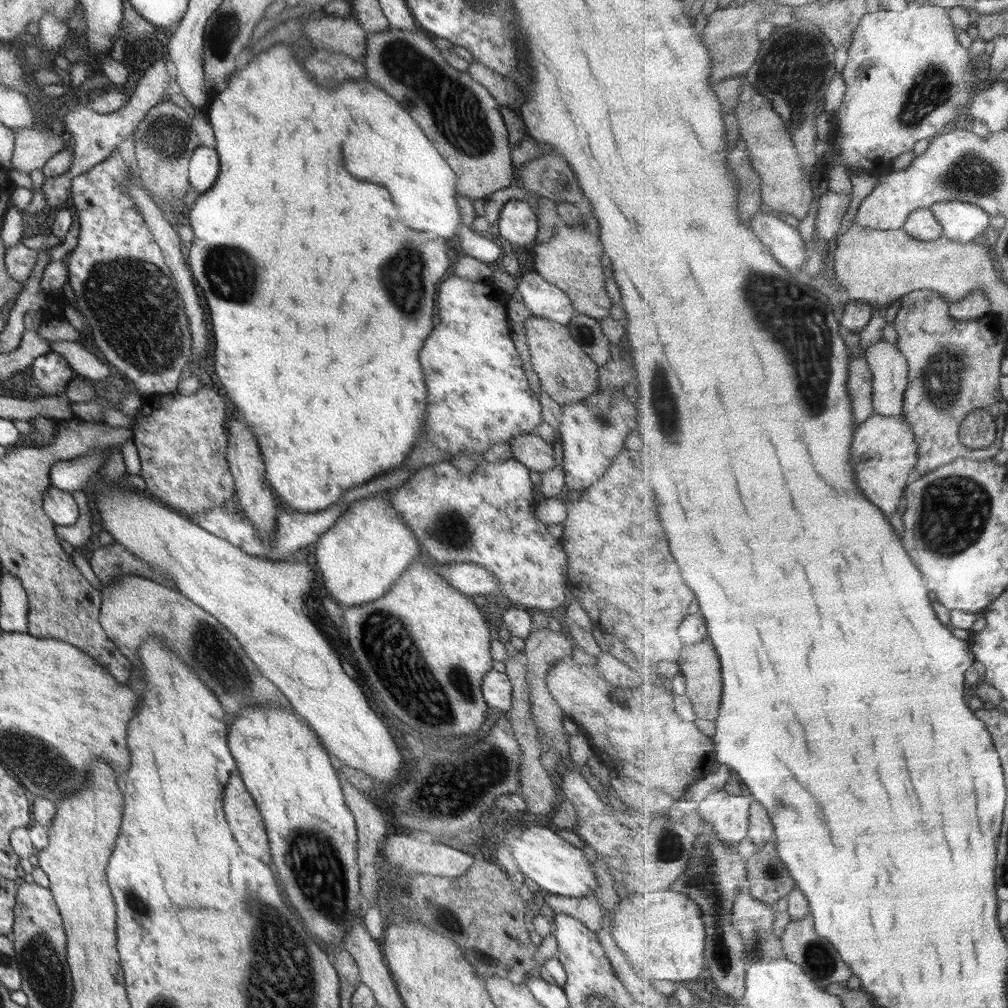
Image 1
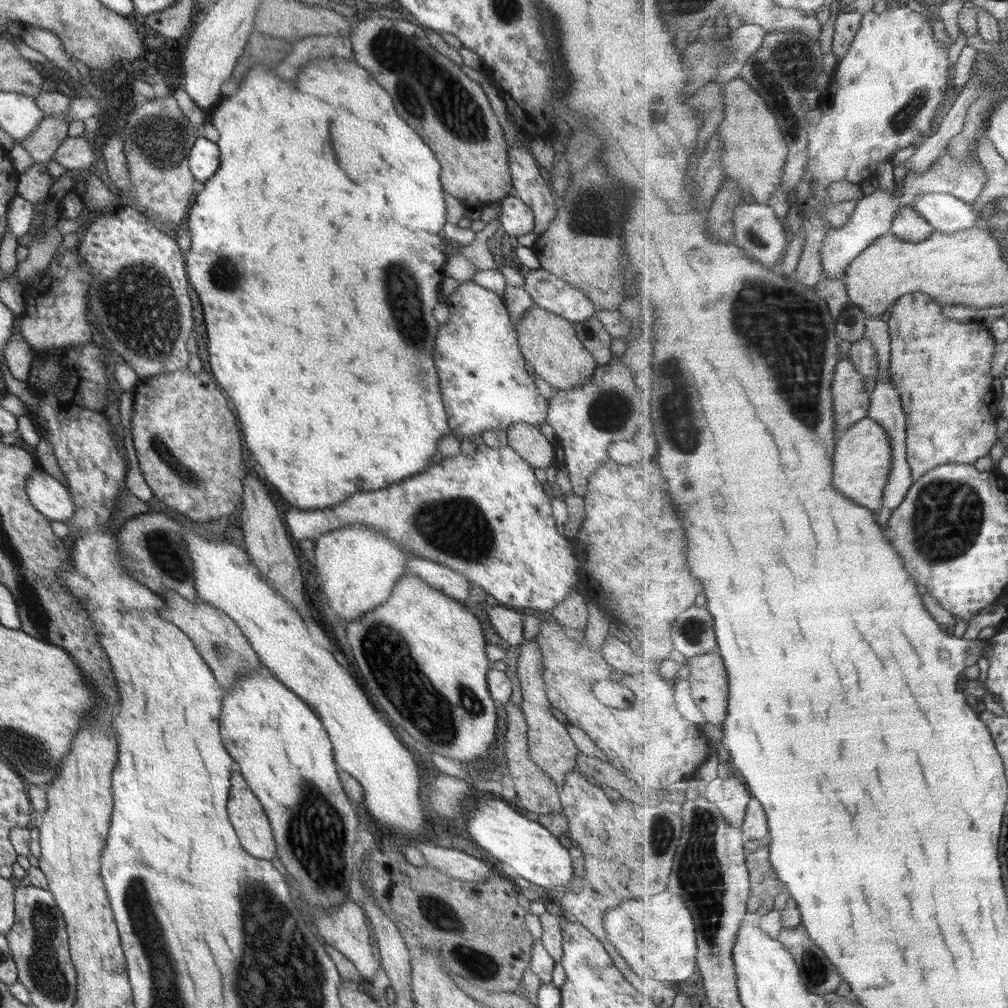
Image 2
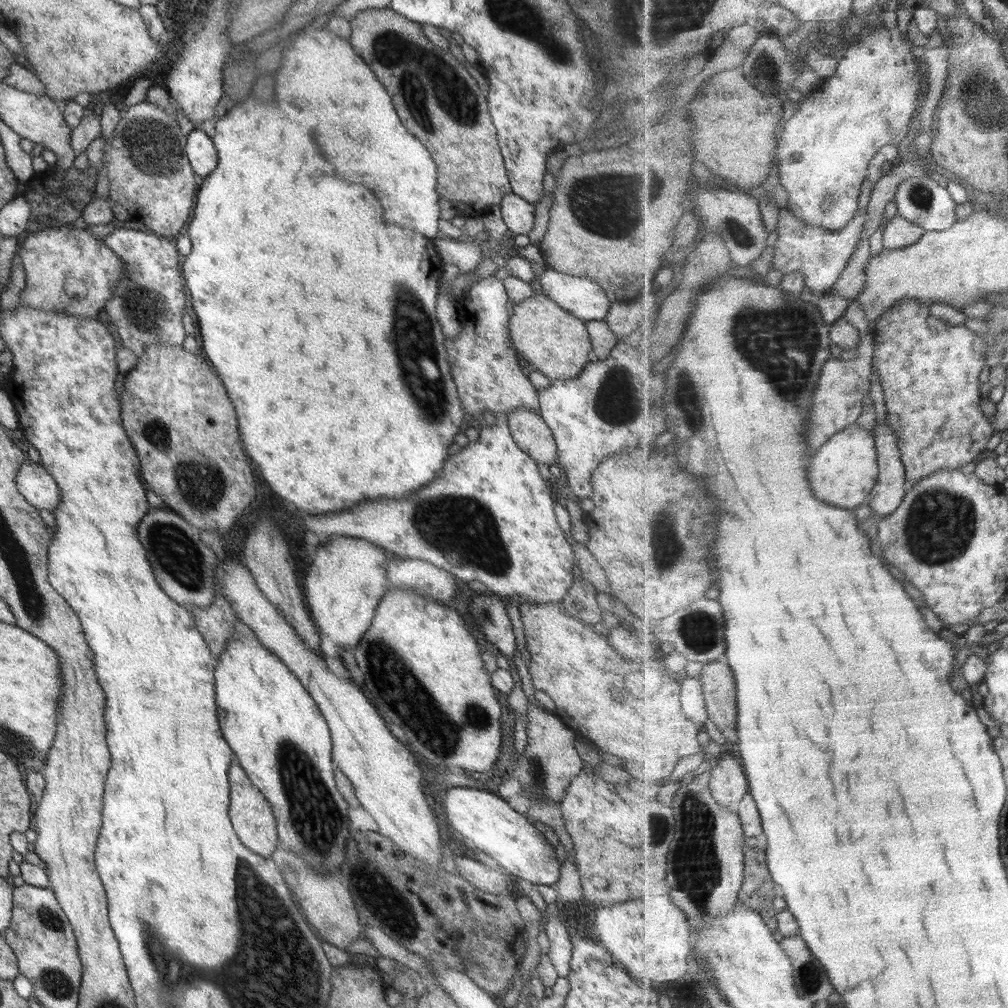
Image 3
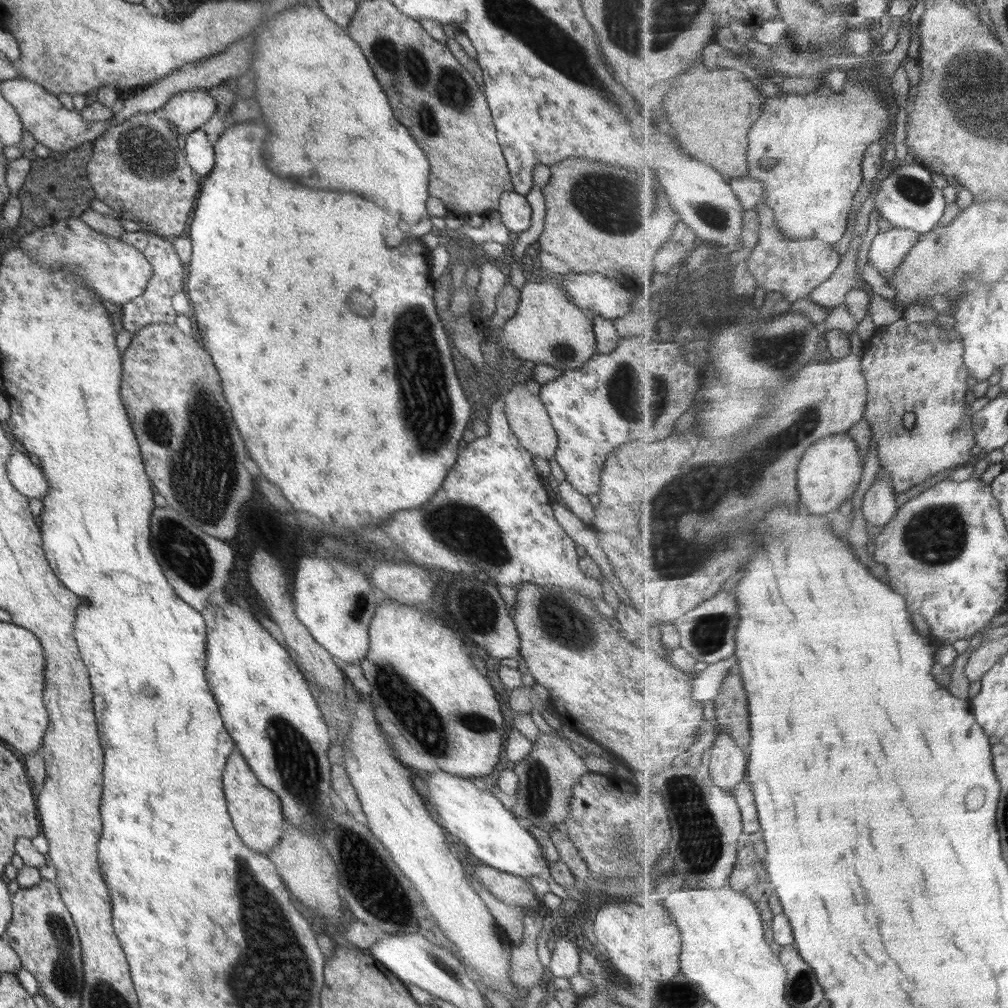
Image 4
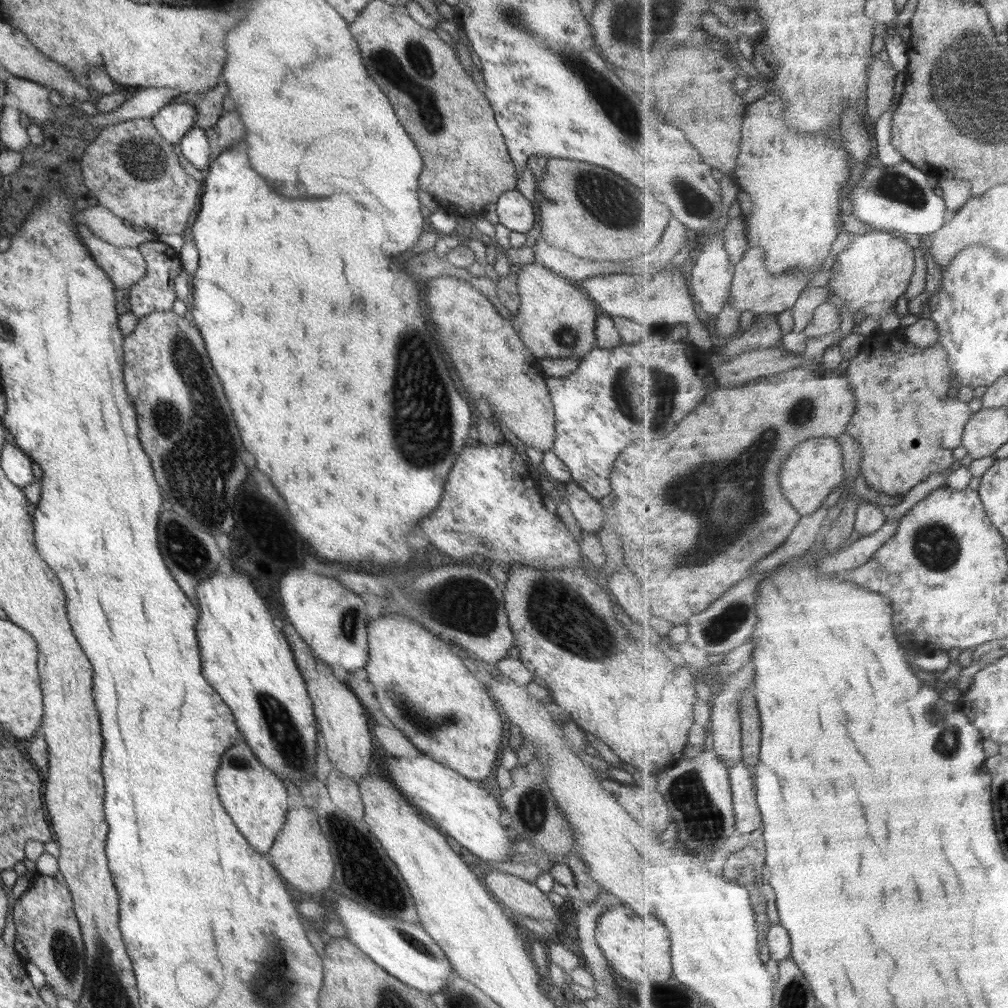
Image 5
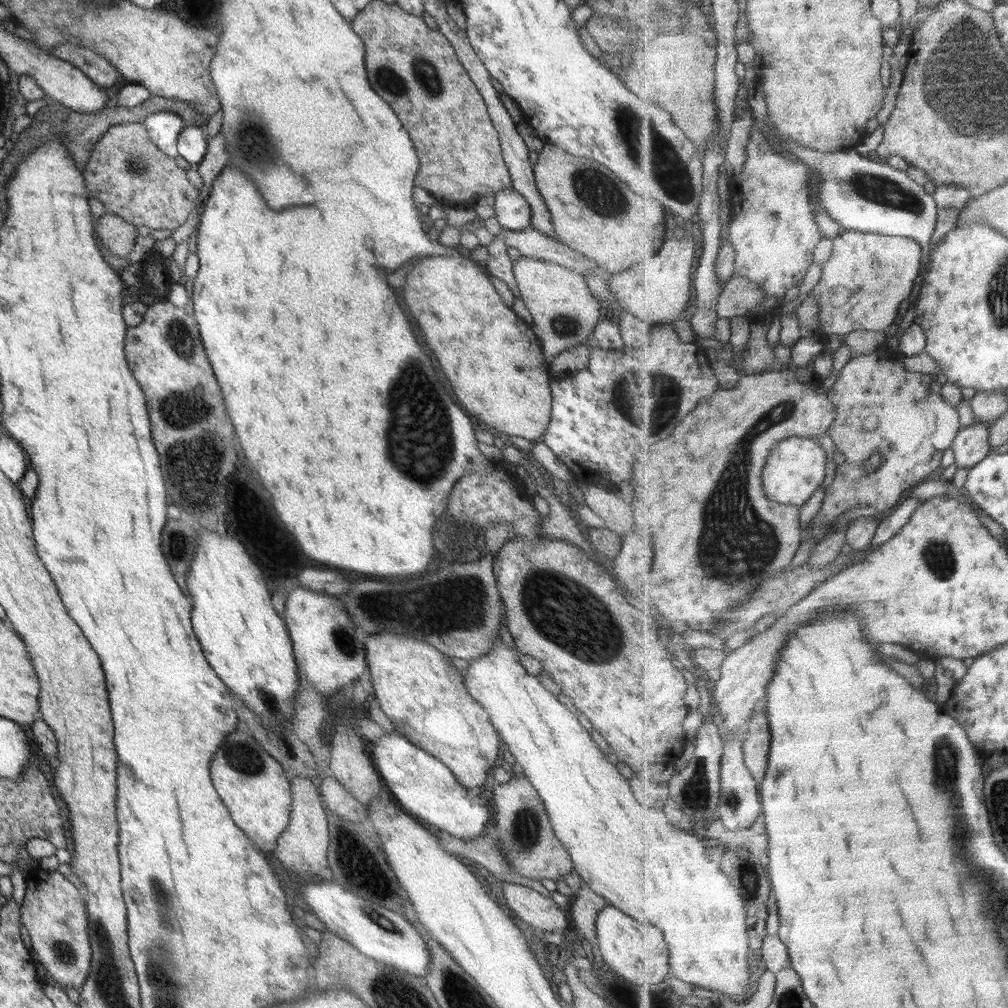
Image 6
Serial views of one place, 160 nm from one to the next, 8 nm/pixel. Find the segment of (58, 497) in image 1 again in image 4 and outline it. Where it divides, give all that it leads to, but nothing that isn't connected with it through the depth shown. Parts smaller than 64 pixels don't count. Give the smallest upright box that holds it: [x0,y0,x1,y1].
[5,452,48,499]

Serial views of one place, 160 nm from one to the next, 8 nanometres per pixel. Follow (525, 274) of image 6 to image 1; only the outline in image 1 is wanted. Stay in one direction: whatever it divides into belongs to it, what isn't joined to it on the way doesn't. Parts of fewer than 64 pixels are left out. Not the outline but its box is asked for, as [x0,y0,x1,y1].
[523,315,598,407]

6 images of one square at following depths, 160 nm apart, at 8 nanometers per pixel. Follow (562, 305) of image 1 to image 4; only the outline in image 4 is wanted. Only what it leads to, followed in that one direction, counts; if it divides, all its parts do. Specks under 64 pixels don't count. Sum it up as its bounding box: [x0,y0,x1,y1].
[561,271,643,321]

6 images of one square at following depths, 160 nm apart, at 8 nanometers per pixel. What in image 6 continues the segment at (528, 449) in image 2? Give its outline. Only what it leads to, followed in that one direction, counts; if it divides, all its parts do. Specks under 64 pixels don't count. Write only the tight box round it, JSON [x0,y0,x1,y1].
[401,252,551,444]

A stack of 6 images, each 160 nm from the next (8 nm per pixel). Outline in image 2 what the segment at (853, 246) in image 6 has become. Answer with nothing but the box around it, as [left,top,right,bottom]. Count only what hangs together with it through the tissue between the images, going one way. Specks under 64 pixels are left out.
[891,207,935,243]

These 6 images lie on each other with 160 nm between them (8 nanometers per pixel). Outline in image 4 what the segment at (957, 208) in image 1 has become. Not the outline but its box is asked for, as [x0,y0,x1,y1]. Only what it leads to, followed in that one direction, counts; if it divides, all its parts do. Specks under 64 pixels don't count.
[874,162,946,234]

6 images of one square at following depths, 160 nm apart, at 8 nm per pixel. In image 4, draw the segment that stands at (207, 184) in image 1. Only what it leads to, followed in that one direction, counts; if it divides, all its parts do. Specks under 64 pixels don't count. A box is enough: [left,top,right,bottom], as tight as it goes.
[184,129,214,180]

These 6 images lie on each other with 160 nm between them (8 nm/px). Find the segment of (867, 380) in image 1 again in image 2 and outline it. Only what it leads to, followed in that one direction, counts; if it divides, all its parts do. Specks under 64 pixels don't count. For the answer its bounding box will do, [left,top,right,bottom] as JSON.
[831,359,871,437]

